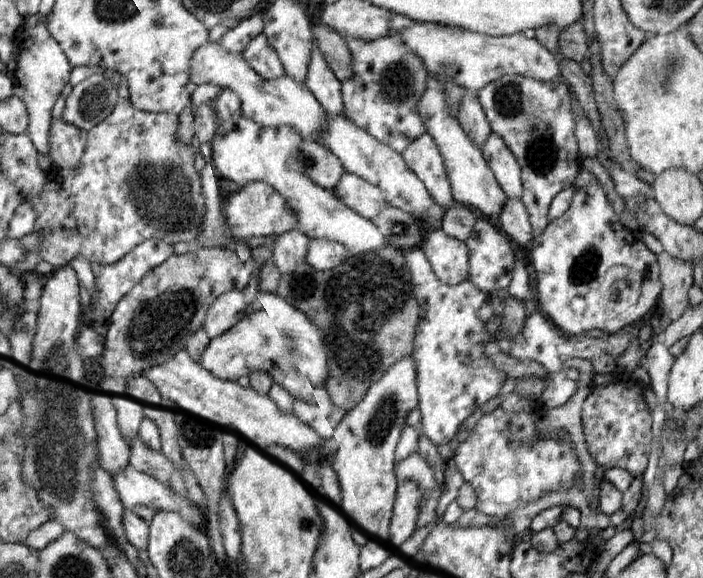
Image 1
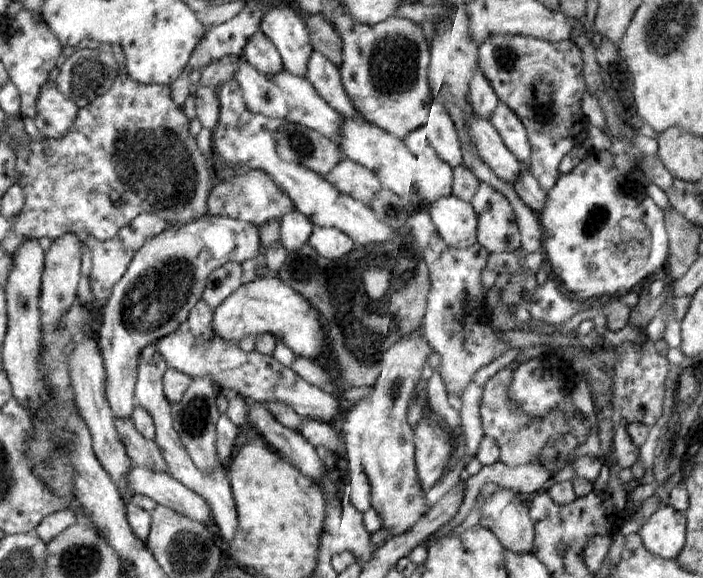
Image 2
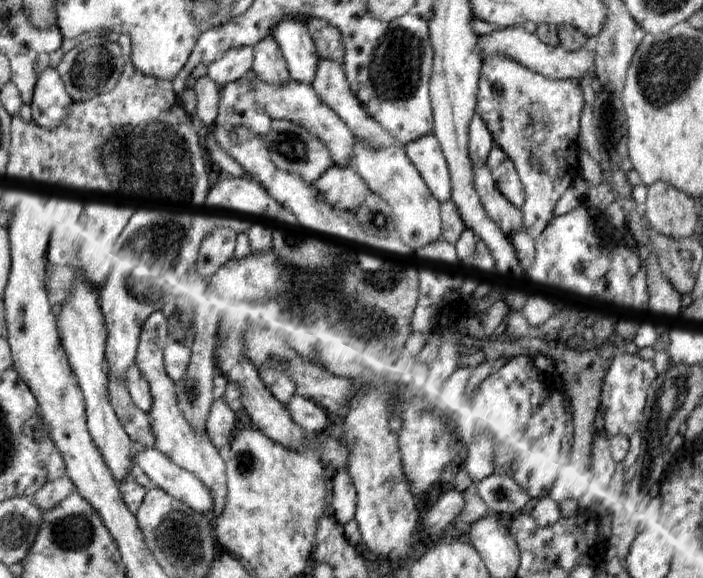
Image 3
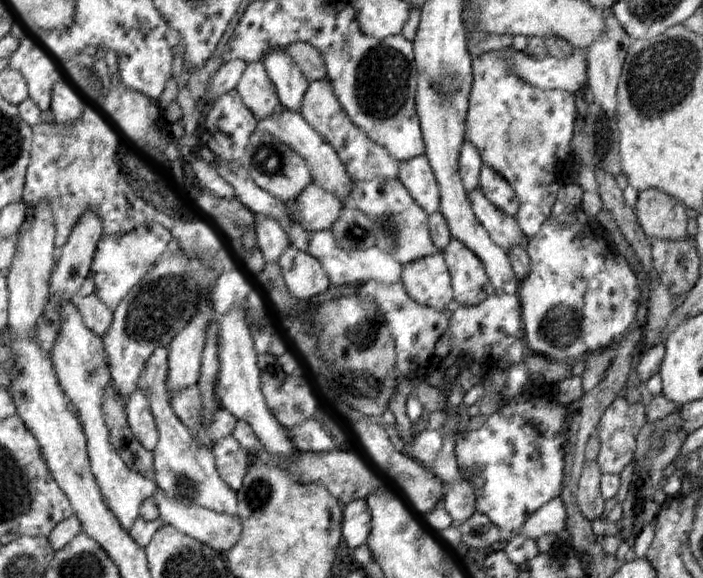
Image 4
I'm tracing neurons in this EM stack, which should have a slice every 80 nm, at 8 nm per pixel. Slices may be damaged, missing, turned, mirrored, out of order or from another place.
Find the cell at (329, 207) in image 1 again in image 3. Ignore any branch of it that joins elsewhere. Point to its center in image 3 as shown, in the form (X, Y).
(243, 130)

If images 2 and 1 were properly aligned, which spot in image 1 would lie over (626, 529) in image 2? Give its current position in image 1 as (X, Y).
(603, 577)

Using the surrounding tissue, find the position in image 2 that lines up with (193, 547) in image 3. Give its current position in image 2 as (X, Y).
(203, 567)

